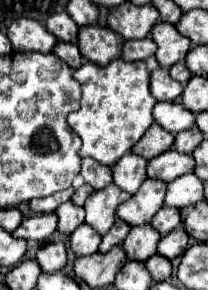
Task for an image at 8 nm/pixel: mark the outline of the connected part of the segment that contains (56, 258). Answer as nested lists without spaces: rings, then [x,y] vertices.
[[[49,242],[39,248],[37,262],[43,272],[59,272],[67,264],[67,248],[63,242]]]

